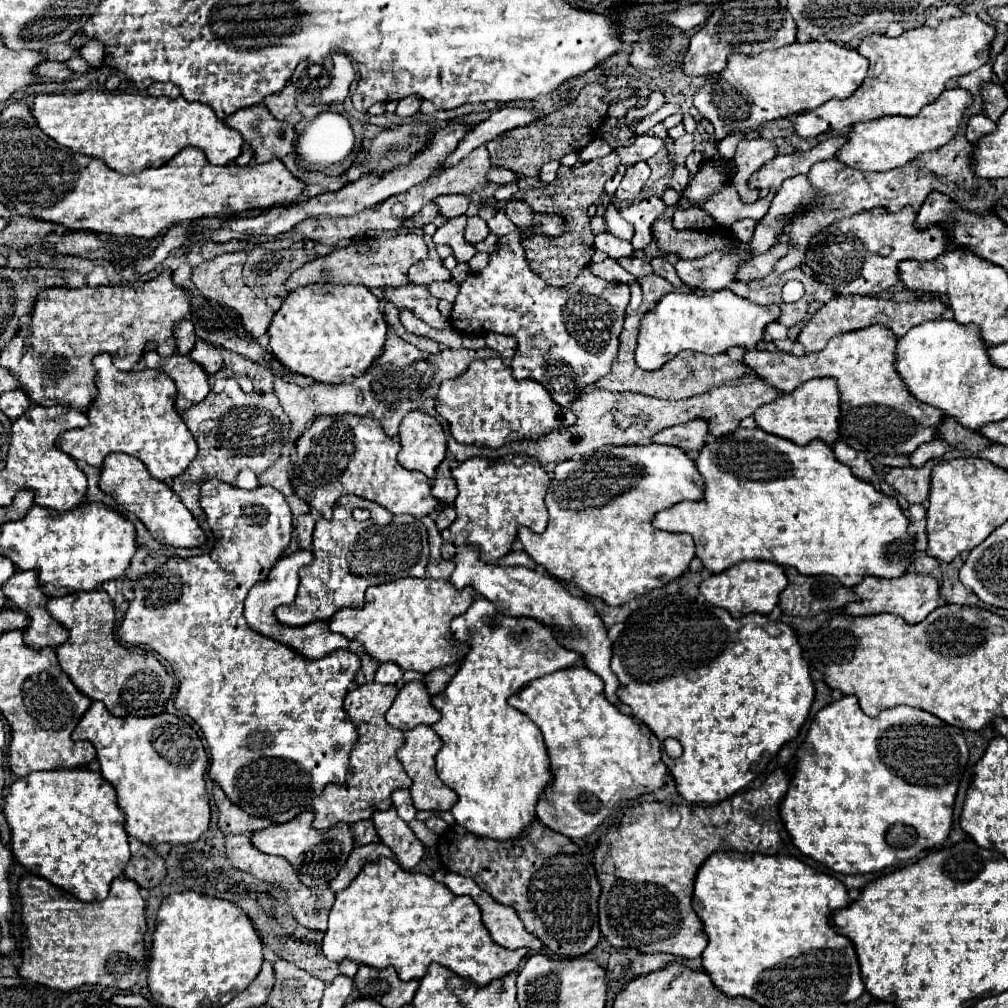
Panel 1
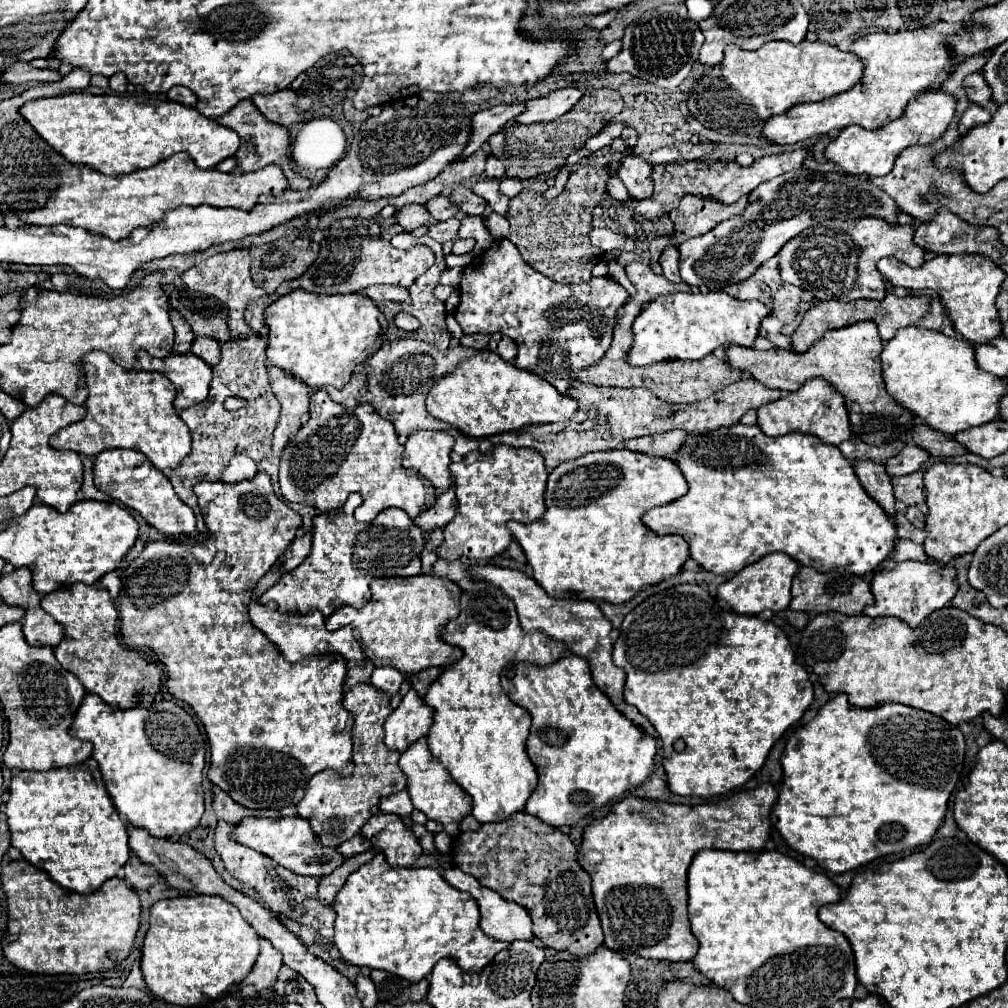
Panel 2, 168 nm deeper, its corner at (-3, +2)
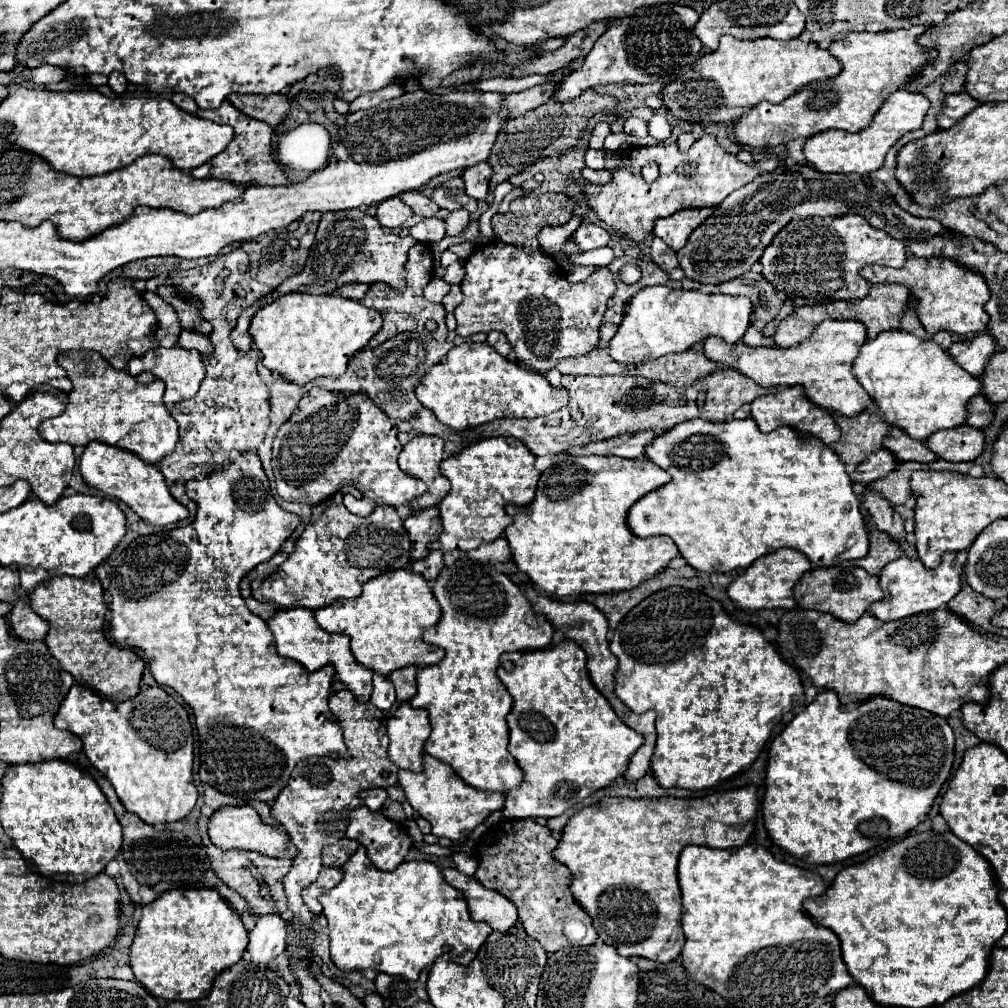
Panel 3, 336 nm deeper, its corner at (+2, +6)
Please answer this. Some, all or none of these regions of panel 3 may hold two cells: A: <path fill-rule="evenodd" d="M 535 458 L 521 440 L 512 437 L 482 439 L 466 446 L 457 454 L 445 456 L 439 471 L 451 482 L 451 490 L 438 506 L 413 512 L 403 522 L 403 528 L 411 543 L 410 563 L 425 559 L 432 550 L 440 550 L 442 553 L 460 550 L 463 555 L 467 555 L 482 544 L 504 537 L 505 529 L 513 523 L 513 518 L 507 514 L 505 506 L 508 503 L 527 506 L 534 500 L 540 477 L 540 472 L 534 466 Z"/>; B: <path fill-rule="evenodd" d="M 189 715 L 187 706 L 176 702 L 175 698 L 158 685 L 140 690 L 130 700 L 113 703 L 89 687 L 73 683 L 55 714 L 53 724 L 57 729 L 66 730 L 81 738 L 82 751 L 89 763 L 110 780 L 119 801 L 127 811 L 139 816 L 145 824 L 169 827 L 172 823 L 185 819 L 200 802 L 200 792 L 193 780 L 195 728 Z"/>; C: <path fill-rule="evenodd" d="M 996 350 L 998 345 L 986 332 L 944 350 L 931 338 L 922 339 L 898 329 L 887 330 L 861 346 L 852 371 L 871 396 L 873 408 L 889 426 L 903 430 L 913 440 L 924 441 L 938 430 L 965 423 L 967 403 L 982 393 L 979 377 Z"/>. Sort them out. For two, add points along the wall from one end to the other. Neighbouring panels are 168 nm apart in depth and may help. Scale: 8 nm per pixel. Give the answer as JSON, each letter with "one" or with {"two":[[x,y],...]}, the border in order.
{"A":{"two":[[438,506],[441,531],[436,539],[427,547],[429,551]]},"B":"one","C":{"two":[[947,349],[947,353],[961,367],[978,378]]}}

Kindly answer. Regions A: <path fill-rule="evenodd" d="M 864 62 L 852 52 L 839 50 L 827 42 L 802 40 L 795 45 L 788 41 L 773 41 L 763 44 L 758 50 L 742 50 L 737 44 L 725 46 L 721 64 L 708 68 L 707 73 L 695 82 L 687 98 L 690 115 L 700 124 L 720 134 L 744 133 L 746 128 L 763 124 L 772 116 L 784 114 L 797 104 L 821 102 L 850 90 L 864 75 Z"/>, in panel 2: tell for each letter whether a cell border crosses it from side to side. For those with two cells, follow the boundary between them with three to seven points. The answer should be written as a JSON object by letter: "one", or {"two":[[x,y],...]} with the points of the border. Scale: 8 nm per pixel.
{"A":"one"}

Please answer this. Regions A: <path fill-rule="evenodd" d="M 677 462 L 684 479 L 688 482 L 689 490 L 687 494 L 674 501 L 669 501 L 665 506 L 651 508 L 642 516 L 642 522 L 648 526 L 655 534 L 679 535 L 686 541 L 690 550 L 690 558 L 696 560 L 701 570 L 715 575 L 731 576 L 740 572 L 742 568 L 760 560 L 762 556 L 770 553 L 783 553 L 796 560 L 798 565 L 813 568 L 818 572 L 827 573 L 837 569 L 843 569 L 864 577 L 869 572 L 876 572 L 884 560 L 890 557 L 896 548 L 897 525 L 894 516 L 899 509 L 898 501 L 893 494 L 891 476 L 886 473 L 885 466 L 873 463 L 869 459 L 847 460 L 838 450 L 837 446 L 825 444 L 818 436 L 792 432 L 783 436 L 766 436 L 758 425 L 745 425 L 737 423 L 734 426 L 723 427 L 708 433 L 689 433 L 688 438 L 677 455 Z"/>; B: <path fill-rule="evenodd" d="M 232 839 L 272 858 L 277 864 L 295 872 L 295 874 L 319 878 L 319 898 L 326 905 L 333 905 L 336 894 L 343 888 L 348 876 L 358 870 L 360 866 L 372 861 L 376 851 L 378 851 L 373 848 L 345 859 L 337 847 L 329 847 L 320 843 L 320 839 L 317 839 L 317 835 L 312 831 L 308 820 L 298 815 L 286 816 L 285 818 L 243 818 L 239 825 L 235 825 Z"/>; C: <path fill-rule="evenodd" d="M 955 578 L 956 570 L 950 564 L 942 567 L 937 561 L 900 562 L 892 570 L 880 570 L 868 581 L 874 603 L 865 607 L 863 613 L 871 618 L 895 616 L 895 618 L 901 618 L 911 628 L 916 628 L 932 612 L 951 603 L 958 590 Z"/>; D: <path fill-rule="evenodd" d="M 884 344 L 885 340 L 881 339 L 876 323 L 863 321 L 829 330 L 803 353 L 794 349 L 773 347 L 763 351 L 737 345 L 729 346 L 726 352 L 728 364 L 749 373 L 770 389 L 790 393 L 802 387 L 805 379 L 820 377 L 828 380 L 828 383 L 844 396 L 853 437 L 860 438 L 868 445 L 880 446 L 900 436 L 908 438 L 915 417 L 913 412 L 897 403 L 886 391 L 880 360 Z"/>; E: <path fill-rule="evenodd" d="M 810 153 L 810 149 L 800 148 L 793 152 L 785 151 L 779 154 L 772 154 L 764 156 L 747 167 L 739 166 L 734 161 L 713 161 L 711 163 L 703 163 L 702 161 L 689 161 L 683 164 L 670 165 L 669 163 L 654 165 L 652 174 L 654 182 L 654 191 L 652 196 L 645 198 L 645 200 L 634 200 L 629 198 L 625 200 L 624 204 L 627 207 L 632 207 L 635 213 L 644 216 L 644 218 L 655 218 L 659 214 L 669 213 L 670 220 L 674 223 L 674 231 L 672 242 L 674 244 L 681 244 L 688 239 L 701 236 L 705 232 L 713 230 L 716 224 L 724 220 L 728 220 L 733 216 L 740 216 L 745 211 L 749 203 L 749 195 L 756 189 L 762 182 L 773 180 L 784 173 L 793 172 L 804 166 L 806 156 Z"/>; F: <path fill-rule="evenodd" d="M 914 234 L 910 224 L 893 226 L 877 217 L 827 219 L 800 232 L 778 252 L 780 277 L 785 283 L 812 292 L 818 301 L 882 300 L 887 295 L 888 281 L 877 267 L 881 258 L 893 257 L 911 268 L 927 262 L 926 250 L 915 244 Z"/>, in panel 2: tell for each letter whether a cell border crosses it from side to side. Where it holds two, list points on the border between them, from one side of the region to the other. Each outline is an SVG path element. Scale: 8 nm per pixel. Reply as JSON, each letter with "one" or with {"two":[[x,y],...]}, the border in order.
{"A":{"two":[[851,461],[855,476],[863,489],[893,517]]},"B":{"two":[[345,859],[330,873],[319,879]]},"C":"one","D":"one","E":{"two":[[748,197],[742,195],[732,203],[723,203],[715,198],[686,194],[668,212]]},"F":"one"}

